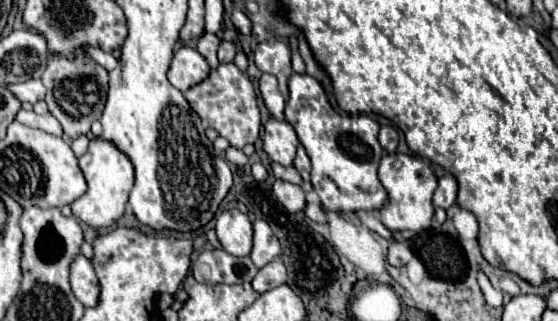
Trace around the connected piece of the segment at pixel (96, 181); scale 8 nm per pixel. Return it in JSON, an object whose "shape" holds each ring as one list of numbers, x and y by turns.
{"shape":[[104,137,92,139,88,151,78,159,78,163,88,181,88,191,72,203,72,213,92,227,110,227,122,217,126,209,130,189,134,185,134,165,124,151,120,151,112,141,106,141]]}

